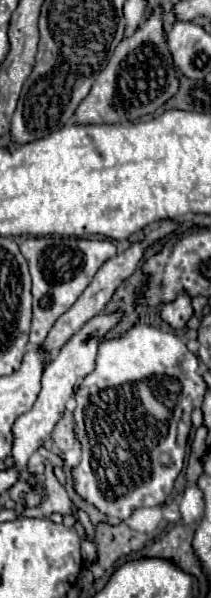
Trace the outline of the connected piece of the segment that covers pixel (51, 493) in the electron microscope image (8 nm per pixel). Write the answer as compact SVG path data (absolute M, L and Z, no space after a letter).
M46 462L46 482L44 482L44 488L46 488L46 496L44 500L34 506L34 508L26 508L22 512L22 516L32 516L32 518L46 518L50 516L52 512L60 512L62 516L64 514L74 514L72 512L72 502L64 490L64 486L58 484L56 476L52 474L52 466L50 462Z

